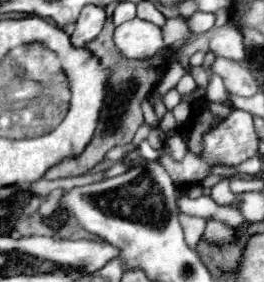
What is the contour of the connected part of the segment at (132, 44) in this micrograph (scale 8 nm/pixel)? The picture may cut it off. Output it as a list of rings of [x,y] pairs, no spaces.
[[[135,17],[115,29],[113,43],[127,59],[147,59],[163,49],[163,35],[155,23]]]

